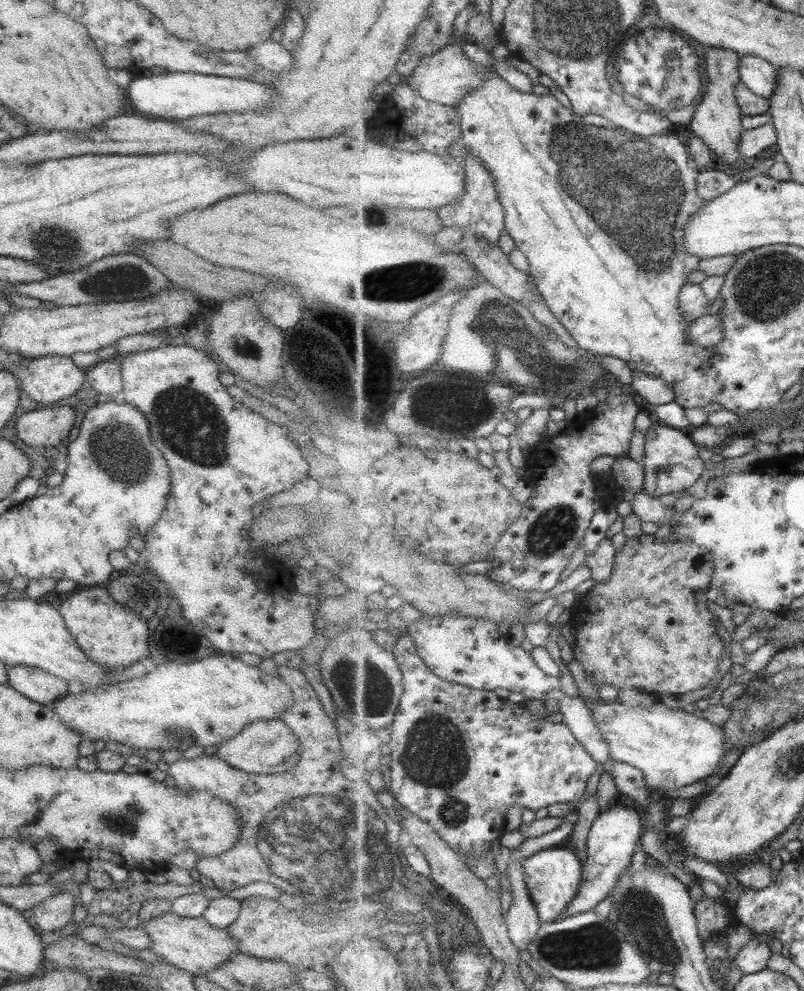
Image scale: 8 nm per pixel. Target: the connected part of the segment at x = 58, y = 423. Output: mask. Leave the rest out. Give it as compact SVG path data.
M47 406L21 414L15 422L17 438L29 447L55 447L71 430L75 416L69 406Z

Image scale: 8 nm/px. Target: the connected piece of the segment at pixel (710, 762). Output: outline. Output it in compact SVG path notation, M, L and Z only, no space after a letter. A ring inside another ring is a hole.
M599 697L599 703L588 707L593 711L594 717L603 731L605 740L610 744L611 756L614 760L625 762L640 768L644 772L650 788L660 790L679 790L695 782L706 781L714 776L728 752L727 735L722 726L713 724L704 716L698 718L687 708L677 710L668 708L662 702L656 702L650 708L641 706L625 707L616 702L606 702Z

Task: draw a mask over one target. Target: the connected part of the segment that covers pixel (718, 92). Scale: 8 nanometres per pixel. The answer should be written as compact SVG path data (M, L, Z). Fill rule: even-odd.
M707 47L705 66L707 67L708 88L704 93L703 102L696 108L695 118L688 126L694 134L700 136L713 150L718 160L730 164L731 171L740 171L746 161L740 158L738 142L741 140L743 128L743 111L736 97L740 79L741 55L725 48Z

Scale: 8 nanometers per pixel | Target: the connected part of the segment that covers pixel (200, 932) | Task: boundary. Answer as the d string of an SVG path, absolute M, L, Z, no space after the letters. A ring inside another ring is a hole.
M165 912L144 924L137 924L132 921L137 928L141 928L147 938L151 940L149 949L156 956L160 956L165 963L190 972L193 975L201 975L204 972L211 972L219 968L231 955L239 953L237 944L227 936L227 929L213 928L203 918L183 918Z

